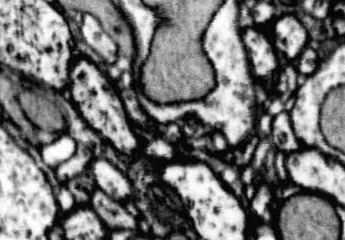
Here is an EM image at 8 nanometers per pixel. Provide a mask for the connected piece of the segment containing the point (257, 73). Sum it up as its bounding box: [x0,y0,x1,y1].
[243,28,279,78]

